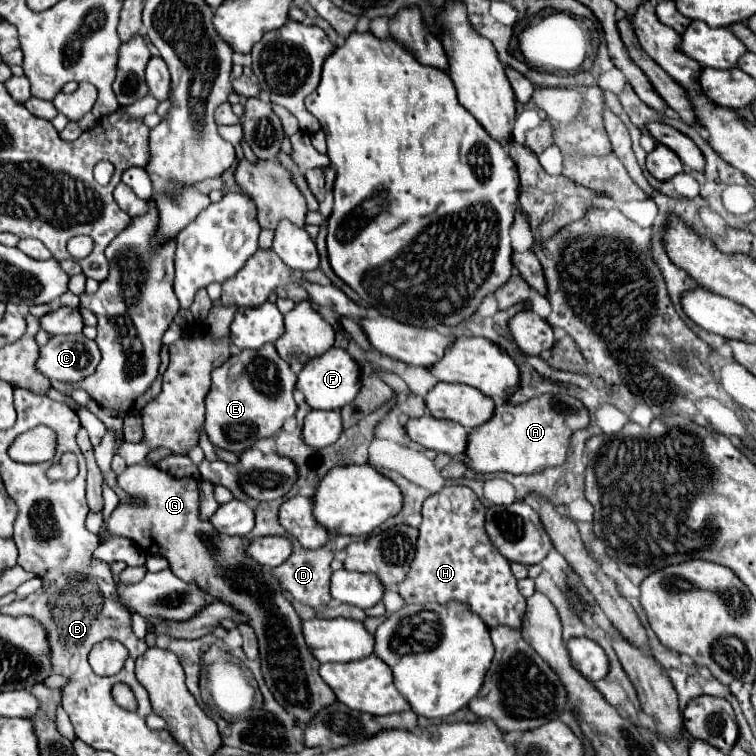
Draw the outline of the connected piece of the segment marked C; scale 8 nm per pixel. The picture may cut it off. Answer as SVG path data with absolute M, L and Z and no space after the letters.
M83 334L53 336L39 348L35 368L49 380L79 382L95 372L101 360L95 340L87 340Z

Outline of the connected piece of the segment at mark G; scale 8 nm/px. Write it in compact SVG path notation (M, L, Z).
M137 464L137 466L127 466L127 472L123 472L123 474L117 476L117 484L119 484L119 488L123 488L123 490L129 494L131 502L121 502L121 504L111 512L111 516L109 516L109 520L107 520L109 530L111 530L113 534L119 534L119 536L125 536L125 538L133 540L145 554L161 554L161 556L165 556L165 558L169 560L169 564L171 564L171 570L173 570L181 580L185 580L185 582L193 582L193 580L195 580L195 582L197 582L203 590L207 590L213 598L223 598L225 602L233 604L237 610L241 610L241 612L245 612L245 614L249 616L249 624L253 626L253 630L255 630L255 634L257 634L257 640L259 640L259 654L261 654L261 670L263 670L263 678L265 678L269 690L273 692L275 700L277 700L289 714L293 714L301 724L309 724L309 720L313 720L313 716L315 716L321 708L327 708L327 704L333 704L337 698L333 696L333 690L321 680L321 676L319 676L319 672L317 672L317 670L319 670L319 662L315 660L315 656L311 656L311 652L307 650L307 646L305 646L305 642L303 642L303 634L301 634L301 618L297 616L293 604L281 594L279 582L271 576L271 570L265 568L265 566L259 566L255 560L249 560L249 558L245 556L245 546L247 546L247 540L245 540L245 538L219 534L219 532L215 532L215 530L211 528L209 522L201 522L201 520L199 520L199 488L197 488L197 482L195 482L193 478L189 478L189 476L175 478L175 476L171 476L169 472L163 472L163 470L155 468L155 466Z

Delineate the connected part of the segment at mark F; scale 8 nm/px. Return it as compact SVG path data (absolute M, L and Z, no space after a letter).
M331 348L323 356L309 360L297 376L295 388L303 392L305 402L313 410L341 410L343 406L351 404L357 396L361 382L359 382L359 364L347 354L347 350Z

